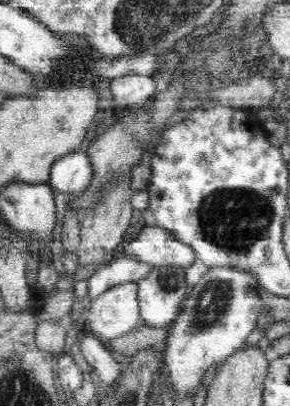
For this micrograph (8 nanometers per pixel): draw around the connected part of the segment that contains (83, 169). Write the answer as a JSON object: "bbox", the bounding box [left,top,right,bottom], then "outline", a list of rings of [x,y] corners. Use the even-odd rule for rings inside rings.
{"bbox":[51,147,93,195],"outline":[[[84,147],[60,157],[52,165],[51,187],[68,195],[79,195],[89,187],[93,179],[93,168]]]}

